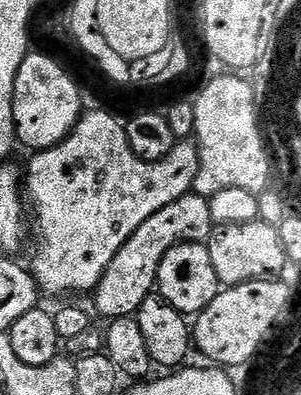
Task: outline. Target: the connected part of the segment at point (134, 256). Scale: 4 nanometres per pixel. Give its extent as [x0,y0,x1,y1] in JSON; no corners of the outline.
[92,190,214,318]

